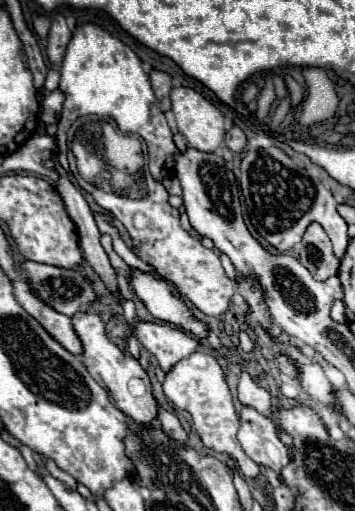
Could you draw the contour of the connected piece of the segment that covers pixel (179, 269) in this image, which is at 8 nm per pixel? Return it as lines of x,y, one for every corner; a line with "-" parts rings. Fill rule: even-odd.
143,139
142,152
145,158
144,176
147,179
148,195
144,199
129,199
120,197
115,193
104,193
104,191
86,183
80,175
76,165
76,159
69,149
67,152
71,173
78,179
78,185
86,189
94,198
94,201
108,211
112,217
124,223
128,233
134,239
134,247
138,251
138,257
152,265
166,281
174,283
176,289
192,301
192,305
202,311
204,315
222,315
228,309
228,301
236,291
236,285
226,277
220,259
212,253
212,249
206,249
198,237
188,235
180,227
180,211
170,207
168,203
168,191
162,183
156,183
148,170
147,145

